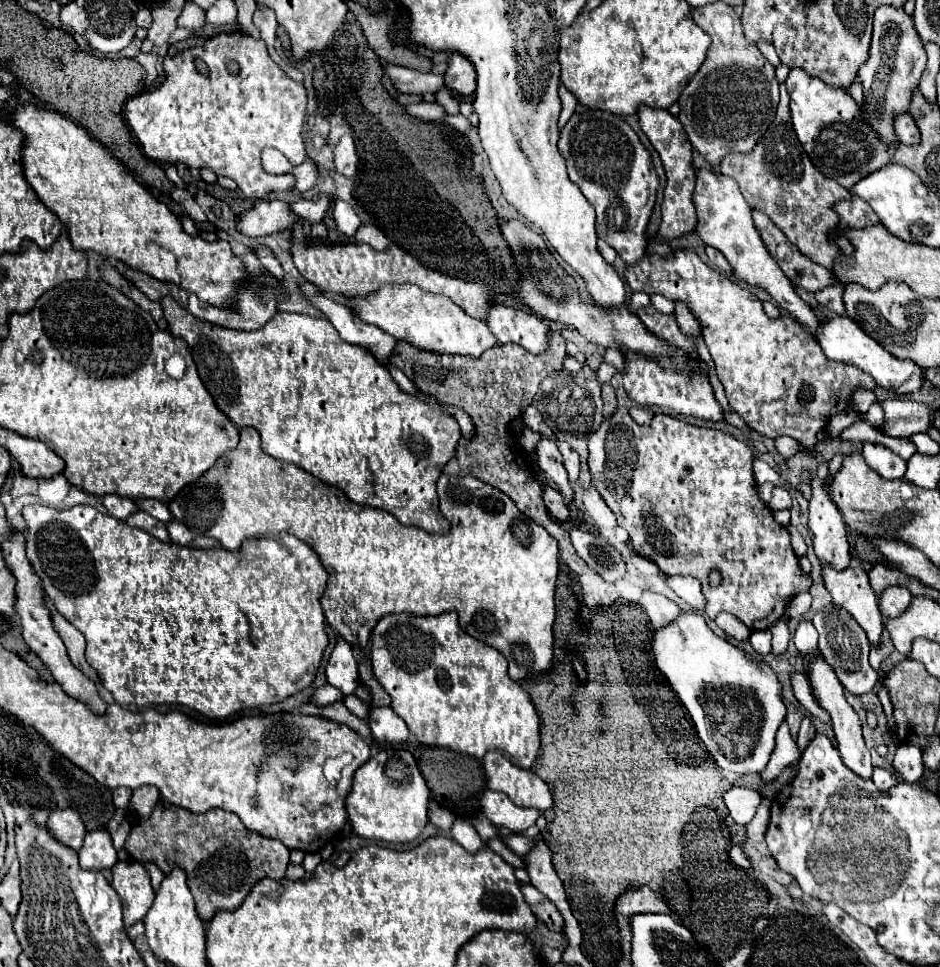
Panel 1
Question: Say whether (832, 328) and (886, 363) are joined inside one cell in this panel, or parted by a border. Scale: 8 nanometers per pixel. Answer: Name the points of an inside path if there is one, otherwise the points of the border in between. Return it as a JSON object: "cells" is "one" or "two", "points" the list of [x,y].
{"cells":"one","points":[[851,339]]}

